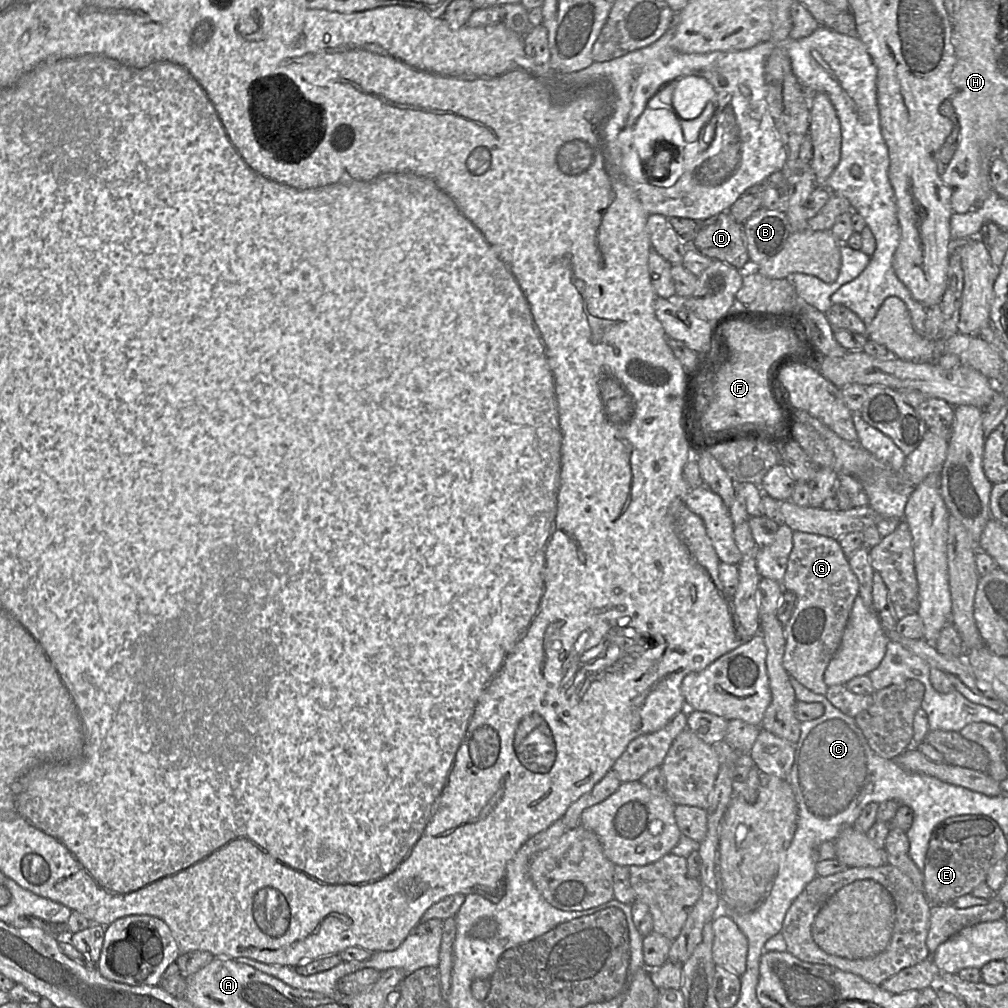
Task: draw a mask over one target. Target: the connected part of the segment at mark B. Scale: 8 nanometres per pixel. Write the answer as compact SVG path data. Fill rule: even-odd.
M760 208L743 224L750 262L761 264L775 256L793 234L784 210Z

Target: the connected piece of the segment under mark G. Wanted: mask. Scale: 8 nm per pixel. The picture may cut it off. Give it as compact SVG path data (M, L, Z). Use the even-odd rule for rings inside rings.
M802 531L792 534L792 549L781 585L797 596L795 609L784 627L783 667L807 689L825 695L824 672L838 649L859 585L839 540Z

